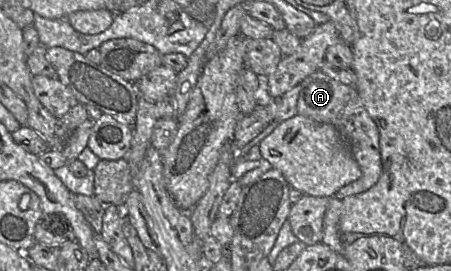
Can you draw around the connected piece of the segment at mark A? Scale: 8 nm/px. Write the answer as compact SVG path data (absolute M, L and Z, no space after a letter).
M319 69L301 82L296 108L299 115L333 125L347 141L351 153L360 167L361 177L340 188L334 197L343 200L348 196L365 192L376 184L382 173L379 131L365 109L355 86L336 81Z

